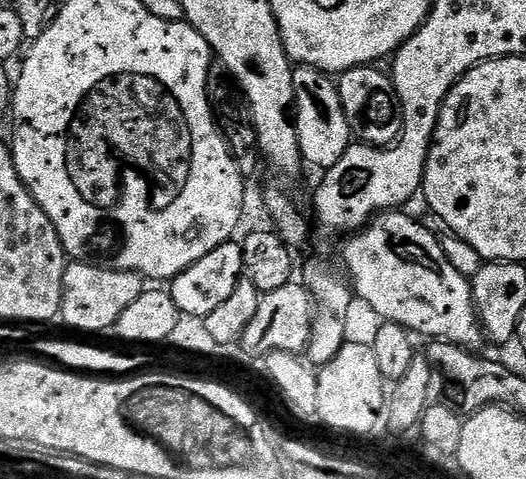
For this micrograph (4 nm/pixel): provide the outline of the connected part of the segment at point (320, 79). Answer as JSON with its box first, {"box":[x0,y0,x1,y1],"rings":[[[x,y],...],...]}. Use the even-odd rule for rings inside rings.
{"box":[294,66,352,169],"rings":[[[299,66],[294,72],[294,106],[296,112],[296,126],[298,128],[298,140],[300,141],[300,153],[307,164],[310,163],[319,169],[325,169],[336,165],[340,157],[350,148],[352,132],[348,125],[348,117],[344,113],[344,105],[340,101],[337,82],[327,72],[318,71],[315,67]]]}

